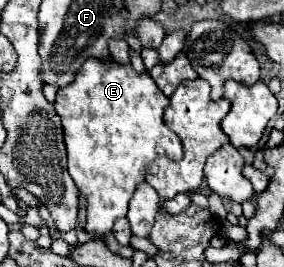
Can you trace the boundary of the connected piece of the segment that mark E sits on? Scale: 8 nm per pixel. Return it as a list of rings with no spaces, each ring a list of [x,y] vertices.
[[[94,57],[84,61],[72,85],[58,89],[54,109],[62,119],[64,143],[68,151],[68,173],[74,179],[80,193],[88,199],[88,217],[86,217],[88,233],[104,237],[108,231],[112,231],[114,221],[126,215],[136,185],[144,181],[146,165],[156,159],[156,145],[162,145],[162,149],[172,161],[182,159],[180,137],[174,131],[170,131],[162,119],[166,105],[168,97],[158,89],[148,71],[136,73],[130,63],[120,65],[114,59],[100,61]]]

